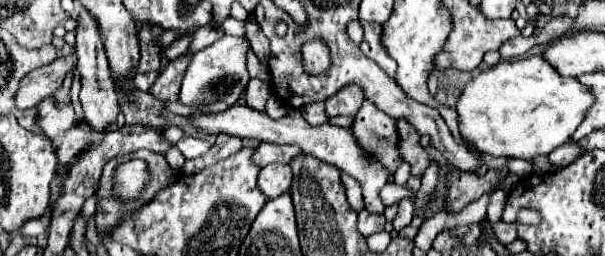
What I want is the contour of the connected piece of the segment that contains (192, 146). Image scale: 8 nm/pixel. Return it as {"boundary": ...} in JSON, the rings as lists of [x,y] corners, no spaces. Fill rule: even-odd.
{"boundary":[[[183,136],[179,142],[177,142],[177,148],[181,150],[181,154],[185,158],[197,158],[197,156],[203,156],[205,152],[209,152],[211,144],[203,138],[193,138],[193,136]]]}

